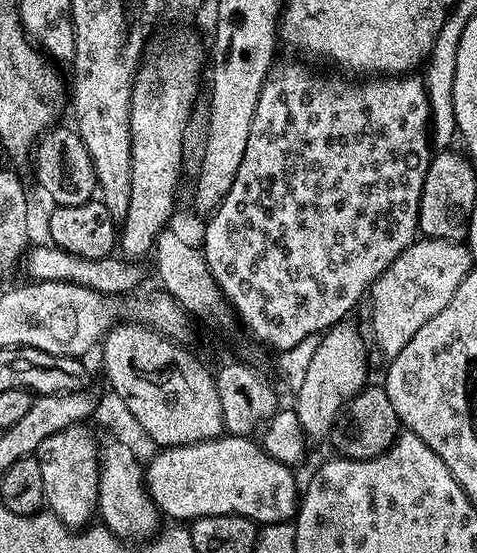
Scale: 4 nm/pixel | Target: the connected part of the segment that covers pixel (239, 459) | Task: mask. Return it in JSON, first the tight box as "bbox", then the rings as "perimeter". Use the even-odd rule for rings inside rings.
{"bbox":[143,434,299,526],"perimeter":[[[222,434],[217,436],[213,440],[204,440],[198,444],[180,444],[174,448],[161,448],[158,451],[158,456],[154,458],[150,464],[146,463],[143,468],[145,476],[145,489],[149,492],[150,498],[153,500],[153,505],[157,508],[158,513],[162,517],[170,516],[170,521],[173,522],[192,522],[203,518],[204,516],[242,516],[248,520],[253,521],[258,526],[264,526],[267,524],[284,524],[292,521],[296,517],[299,507],[299,484],[297,488],[297,480],[293,477],[294,469],[288,464],[279,462],[275,458],[271,458],[265,453],[265,449],[262,448],[256,439],[249,436],[230,436],[228,434]]]}

